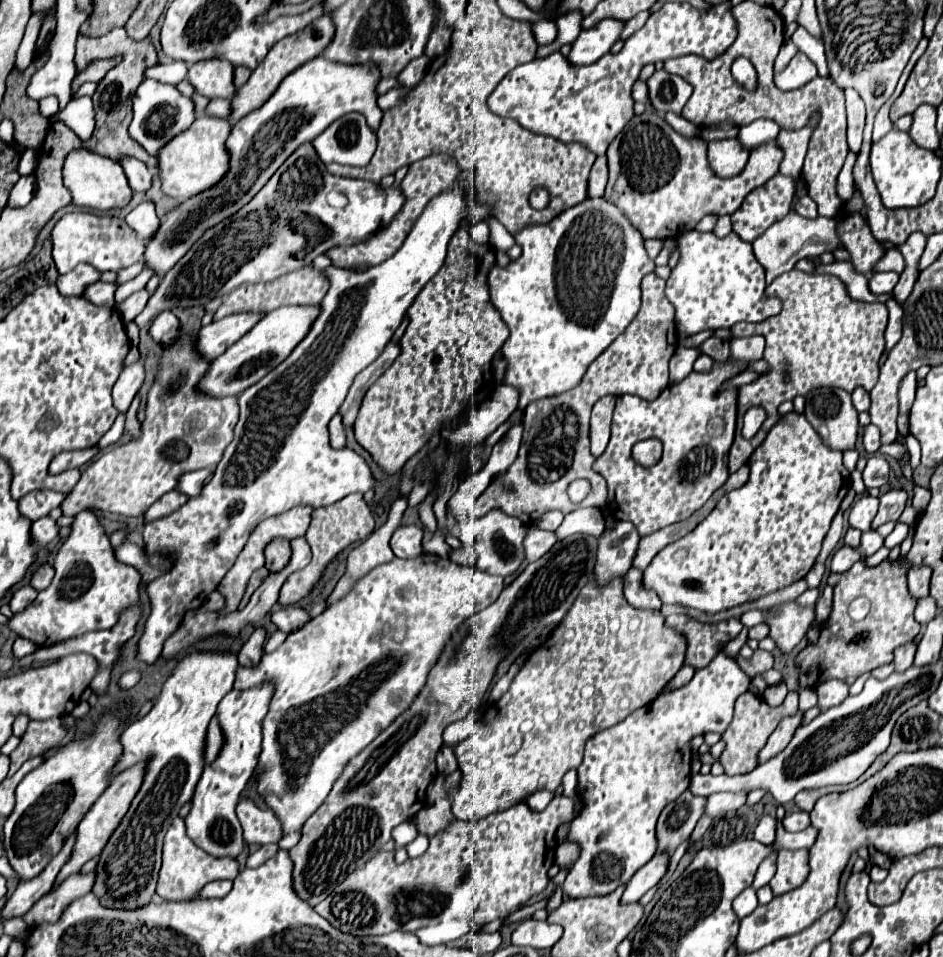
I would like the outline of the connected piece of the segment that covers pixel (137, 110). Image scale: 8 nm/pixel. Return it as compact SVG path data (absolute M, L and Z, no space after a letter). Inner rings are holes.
M145 79L133 97L133 121L129 125L129 135L147 149L147 153L157 155L157 151L171 141L175 135L185 131L195 121L193 101L183 97L175 85L163 85L159 81Z

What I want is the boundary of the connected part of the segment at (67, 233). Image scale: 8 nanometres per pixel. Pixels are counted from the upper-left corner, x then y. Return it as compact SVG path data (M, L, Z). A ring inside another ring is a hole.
M87 211L65 213L49 235L53 243L53 261L59 273L71 271L79 261L87 261L97 271L119 271L137 263L145 251L145 243L137 239L137 233L127 225L125 219L111 215L95 215Z

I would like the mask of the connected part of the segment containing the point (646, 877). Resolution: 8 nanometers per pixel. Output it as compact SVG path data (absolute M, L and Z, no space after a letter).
M655 855L647 865L643 865L627 883L621 901L623 903L637 903L651 887L655 887L659 883L659 879L663 877L665 869L667 869L669 857L663 855Z

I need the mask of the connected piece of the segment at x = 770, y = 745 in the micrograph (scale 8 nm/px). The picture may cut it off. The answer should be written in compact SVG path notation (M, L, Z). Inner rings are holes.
M799 711L799 713L793 715L793 717L785 717L785 719L777 725L777 729L771 733L767 745L759 751L759 763L769 761L771 757L775 757L777 753L781 753L781 751L785 749L785 745L787 745L787 743L791 741L791 737L793 737L795 729L801 725L801 715L803 715L803 713Z

